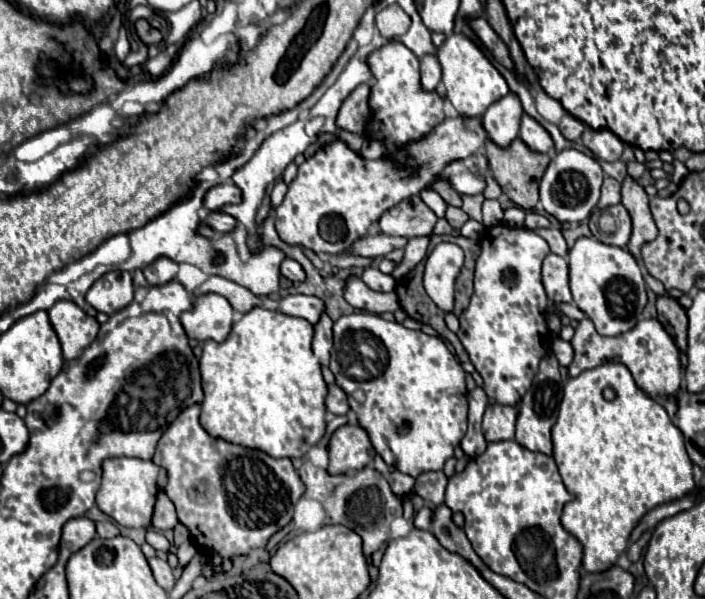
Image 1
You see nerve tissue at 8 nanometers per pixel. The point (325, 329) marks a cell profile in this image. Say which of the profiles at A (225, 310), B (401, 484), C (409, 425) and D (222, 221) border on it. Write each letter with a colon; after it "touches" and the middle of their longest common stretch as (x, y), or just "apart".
A: apart
B: apart
C: touches (332, 343)
D: apart

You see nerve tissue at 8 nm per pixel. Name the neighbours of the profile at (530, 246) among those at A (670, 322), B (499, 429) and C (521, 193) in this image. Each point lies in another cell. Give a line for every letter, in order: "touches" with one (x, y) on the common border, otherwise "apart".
A: apart
B: touches (507, 404)
C: apart

